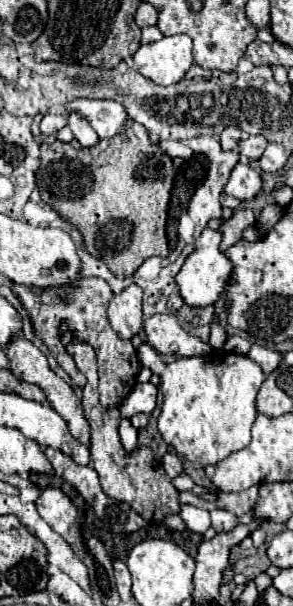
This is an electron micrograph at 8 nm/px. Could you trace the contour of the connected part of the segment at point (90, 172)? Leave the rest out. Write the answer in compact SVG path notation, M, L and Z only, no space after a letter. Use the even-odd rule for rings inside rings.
M128 121L124 133L110 139L100 139L98 145L94 145L92 149L76 151L72 145L62 141L56 141L52 145L42 143L40 149L42 163L36 171L36 179L42 199L64 219L78 227L78 231L84 237L86 249L94 257L102 259L116 277L130 277L144 263L144 259L152 255L166 257L170 253L166 239L168 205L176 171L184 161L168 157L160 145L152 143L144 125Z

